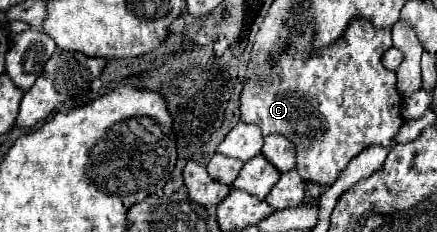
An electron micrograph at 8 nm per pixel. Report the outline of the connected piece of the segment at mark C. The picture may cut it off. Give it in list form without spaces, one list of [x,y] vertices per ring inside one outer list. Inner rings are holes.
[[[292,16],[288,26],[288,44],[286,44],[286,48],[278,54],[278,58],[272,62],[270,78],[268,78],[266,82],[260,82],[260,80],[252,78],[252,80],[248,80],[248,82],[244,84],[242,98],[240,98],[240,102],[242,102],[240,114],[242,114],[242,120],[244,120],[244,122],[250,122],[250,124],[260,126],[260,128],[262,128],[262,136],[268,136],[268,134],[282,134],[282,136],[286,136],[290,142],[294,142],[294,146],[296,146],[296,150],[298,150],[298,174],[300,174],[304,180],[308,180],[308,182],[316,182],[316,184],[322,184],[322,186],[330,186],[330,184],[336,182],[338,174],[348,166],[348,162],[350,162],[354,156],[358,156],[364,148],[376,146],[376,144],[378,144],[378,146],[386,146],[386,148],[396,146],[394,134],[398,132],[398,128],[400,128],[400,124],[402,124],[402,120],[404,120],[404,118],[402,118],[402,98],[400,98],[400,94],[398,94],[398,90],[396,90],[396,74],[390,72],[390,70],[386,70],[386,68],[382,66],[382,54],[392,46],[392,28],[376,28],[376,26],[372,26],[372,22],[368,22],[366,18],[354,18],[354,20],[348,24],[348,28],[344,30],[344,34],[342,34],[336,42],[332,42],[330,46],[324,46],[324,48],[318,48],[318,50],[316,50],[314,44],[312,44],[312,40],[314,40],[314,38],[312,38],[314,28],[308,18]]]

